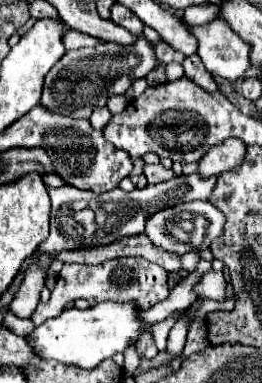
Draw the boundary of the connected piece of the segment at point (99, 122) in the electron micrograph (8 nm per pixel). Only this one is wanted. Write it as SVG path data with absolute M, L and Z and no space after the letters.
M102 107L102 109L96 109L94 113L92 113L92 117L90 117L90 123L92 123L92 127L94 129L104 129L106 127L106 121L110 121L110 117L112 117L112 113L106 109L106 107Z

